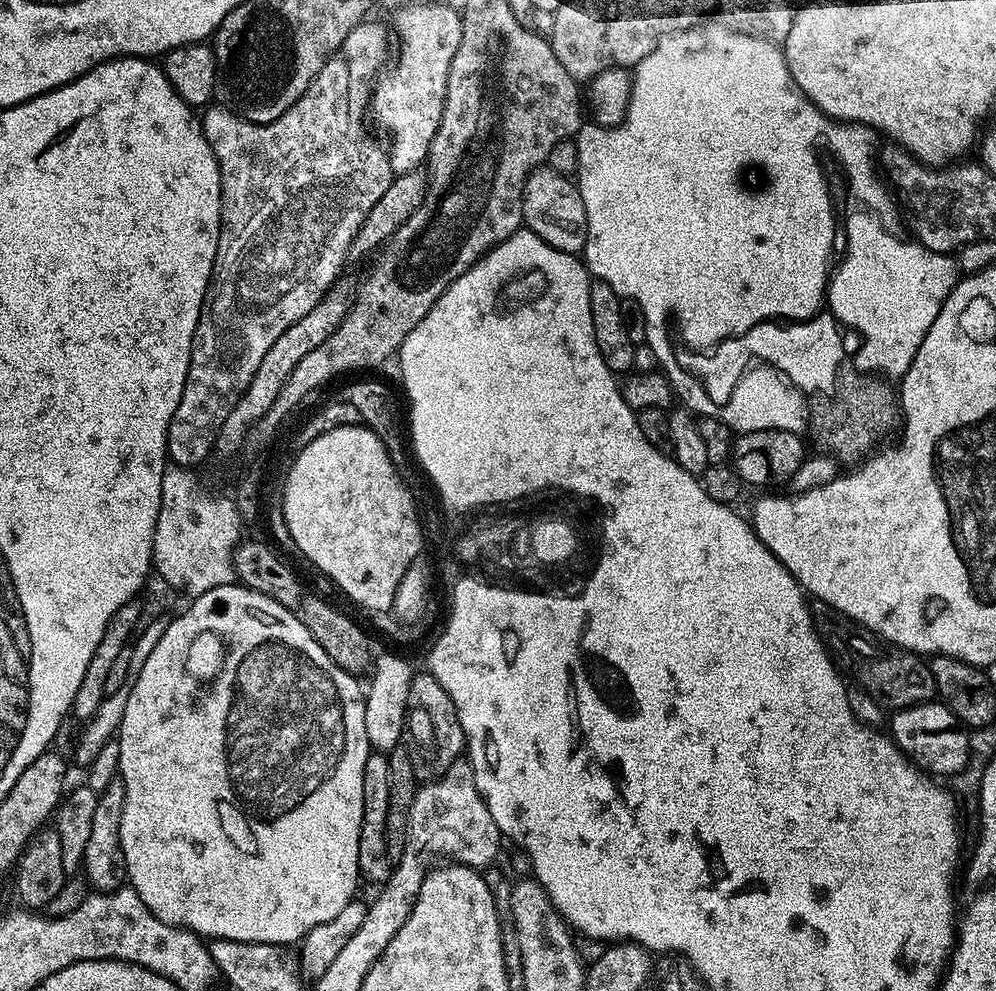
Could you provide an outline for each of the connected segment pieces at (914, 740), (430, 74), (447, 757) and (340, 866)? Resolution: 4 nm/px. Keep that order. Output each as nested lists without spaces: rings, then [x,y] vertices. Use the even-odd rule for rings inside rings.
[[[943,702],[916,704],[912,708],[902,708],[891,713],[892,729],[890,735],[917,768],[936,778],[955,777],[968,765],[969,733],[961,722]]]
[[[448,4],[404,6],[398,15],[396,28],[404,43],[400,58],[396,69],[374,88],[374,116],[376,112],[377,118],[392,131],[390,159],[396,174],[417,171],[427,161],[434,134],[438,134],[438,122],[442,122],[450,62],[454,62],[458,42],[462,42],[462,15]]]
[[[427,670],[417,671],[410,682],[406,736],[409,741],[412,739],[416,743],[416,748],[411,749],[412,769],[420,782],[441,776],[454,761],[461,759],[466,748],[464,731],[458,722],[454,702],[450,702],[450,694],[442,690],[440,683]]]
[[[240,582],[218,586],[208,590],[201,596],[195,597],[193,603],[181,616],[173,615],[166,626],[165,633],[159,638],[150,656],[146,659],[145,666],[135,682],[134,688],[128,690],[126,698],[126,710],[119,717],[120,735],[118,741],[121,748],[119,779],[124,781],[126,790],[126,806],[122,806],[122,826],[120,827],[120,841],[122,842],[122,854],[126,858],[126,870],[128,871],[127,883],[142,898],[142,902],[162,922],[171,924],[174,928],[186,928],[189,932],[195,932],[201,938],[215,938],[218,940],[244,940],[248,944],[287,944],[295,945],[304,939],[304,936],[314,926],[322,926],[322,922],[330,922],[342,906],[349,904],[357,895],[356,884],[361,883],[360,867],[358,866],[358,842],[360,841],[360,827],[364,817],[364,803],[362,802],[362,774],[366,770],[366,758],[370,754],[368,739],[366,738],[366,710],[364,709],[365,689],[355,675],[340,669],[331,661],[329,654],[322,650],[322,646],[315,641],[314,635],[306,628],[299,615],[293,609],[279,604],[274,598],[266,593],[256,592],[252,588],[245,587]]]

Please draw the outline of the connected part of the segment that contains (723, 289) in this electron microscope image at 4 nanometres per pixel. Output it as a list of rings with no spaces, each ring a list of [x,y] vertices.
[[[708,22],[697,23],[695,26],[682,30],[678,34],[670,34],[666,38],[662,38],[662,42],[658,42],[658,46],[654,46],[654,50],[650,50],[650,54],[646,54],[646,58],[642,58],[642,62],[636,65],[631,73],[632,90],[629,94],[627,119],[621,121],[616,127],[604,127],[595,122],[581,123],[574,137],[577,146],[577,168],[574,173],[574,180],[580,189],[582,203],[586,210],[588,237],[585,240],[582,259],[589,273],[595,279],[609,284],[621,298],[636,300],[642,306],[642,314],[646,314],[645,341],[650,346],[650,350],[654,350],[656,363],[672,383],[673,393],[678,397],[679,403],[681,405],[696,404],[696,408],[700,408],[700,404],[704,404],[704,416],[712,416],[712,404],[708,402],[708,397],[704,396],[704,392],[701,392],[701,387],[697,387],[691,371],[688,371],[685,367],[683,369],[681,366],[683,364],[681,361],[690,358],[688,353],[679,352],[679,350],[672,348],[672,339],[670,338],[671,324],[676,324],[676,332],[680,332],[680,336],[684,336],[684,344],[708,344],[711,341],[719,341],[721,337],[726,337],[731,333],[738,333],[740,328],[752,330],[755,324],[768,321],[768,312],[777,312],[780,316],[783,313],[788,313],[789,317],[795,316],[799,321],[808,320],[820,312],[822,305],[825,303],[823,298],[820,297],[820,284],[826,283],[824,260],[826,260],[826,250],[828,250],[828,244],[830,244],[828,238],[826,238],[826,220],[851,220],[852,172],[848,172],[848,164],[844,164],[844,160],[840,160],[840,152],[836,152],[836,148],[832,148],[832,144],[828,144],[828,136],[824,136],[824,132],[820,132],[820,128],[816,128],[816,124],[812,124],[812,120],[808,120],[808,116],[804,116],[804,108],[800,108],[800,104],[807,104],[809,100],[794,82],[794,78],[786,66],[786,58],[781,45],[771,40],[763,40],[761,36],[747,36],[745,32],[737,32],[735,28],[724,22],[721,22],[721,24],[704,23]]]

